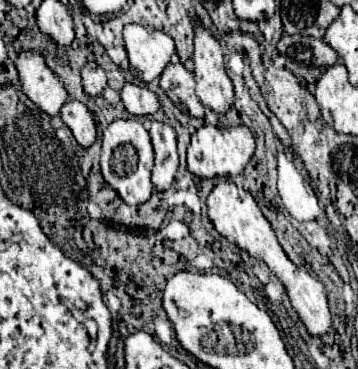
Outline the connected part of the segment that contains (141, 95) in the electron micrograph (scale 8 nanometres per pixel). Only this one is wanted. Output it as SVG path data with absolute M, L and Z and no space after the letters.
M125 84L121 90L121 100L125 104L125 110L133 116L149 116L161 108L157 96L147 86Z

